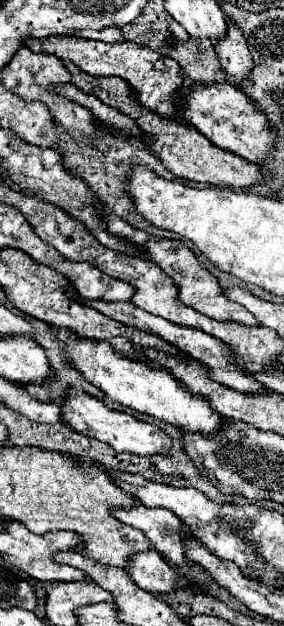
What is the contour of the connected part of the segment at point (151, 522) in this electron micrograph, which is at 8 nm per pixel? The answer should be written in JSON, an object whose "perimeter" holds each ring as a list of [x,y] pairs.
{"perimeter":[[[133,504],[133,508],[115,508],[111,512],[119,522],[141,530],[147,540],[155,546],[159,554],[163,554],[177,568],[185,568],[191,562],[183,554],[183,542],[179,536],[181,520],[165,508],[147,508],[143,504]]]}

